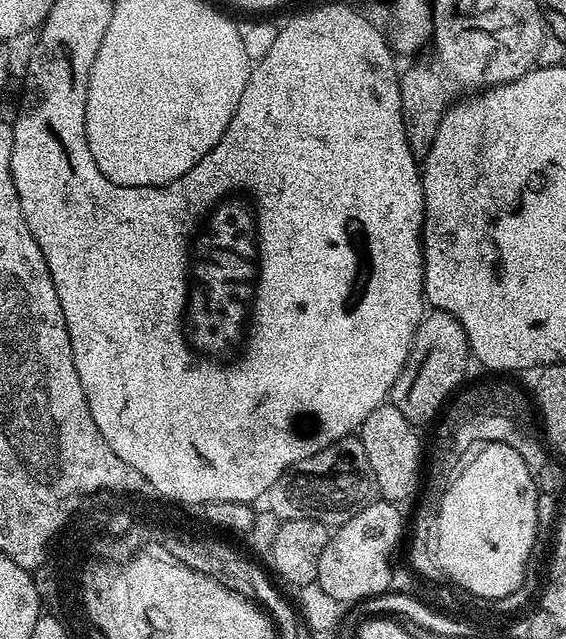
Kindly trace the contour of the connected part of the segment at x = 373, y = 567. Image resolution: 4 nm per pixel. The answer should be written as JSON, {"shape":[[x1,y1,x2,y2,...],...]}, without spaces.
{"shape":[[373,501,367,503,357,515,350,517,350,521,346,521,342,526,335,528,335,530,329,534,326,549,322,549,322,557,318,560,318,577,316,578,318,587,321,587,321,589,325,591,326,594,324,595,327,596,328,599,340,601,345,605,355,605,361,603,364,599,372,599,375,595,383,595,391,588,388,586,392,583,392,554,395,553,396,546,400,543,400,538,406,535,406,519,404,523,403,517,400,516,400,510,401,508,397,506,397,504,387,501]]}

